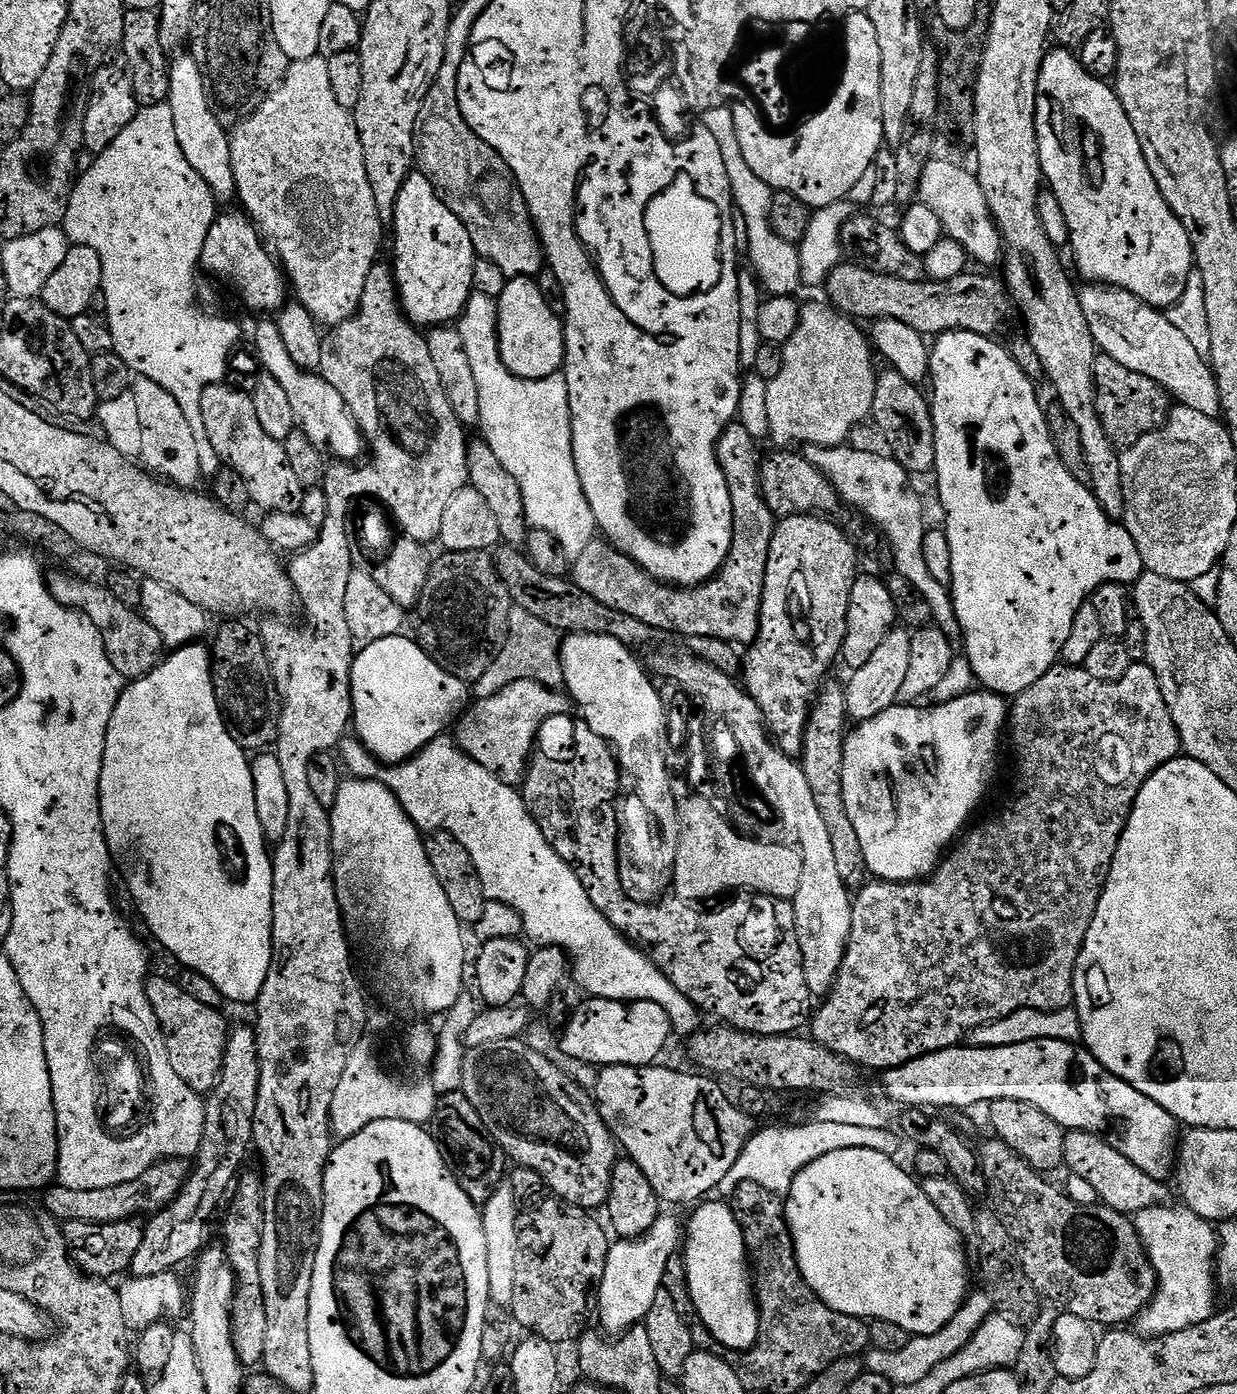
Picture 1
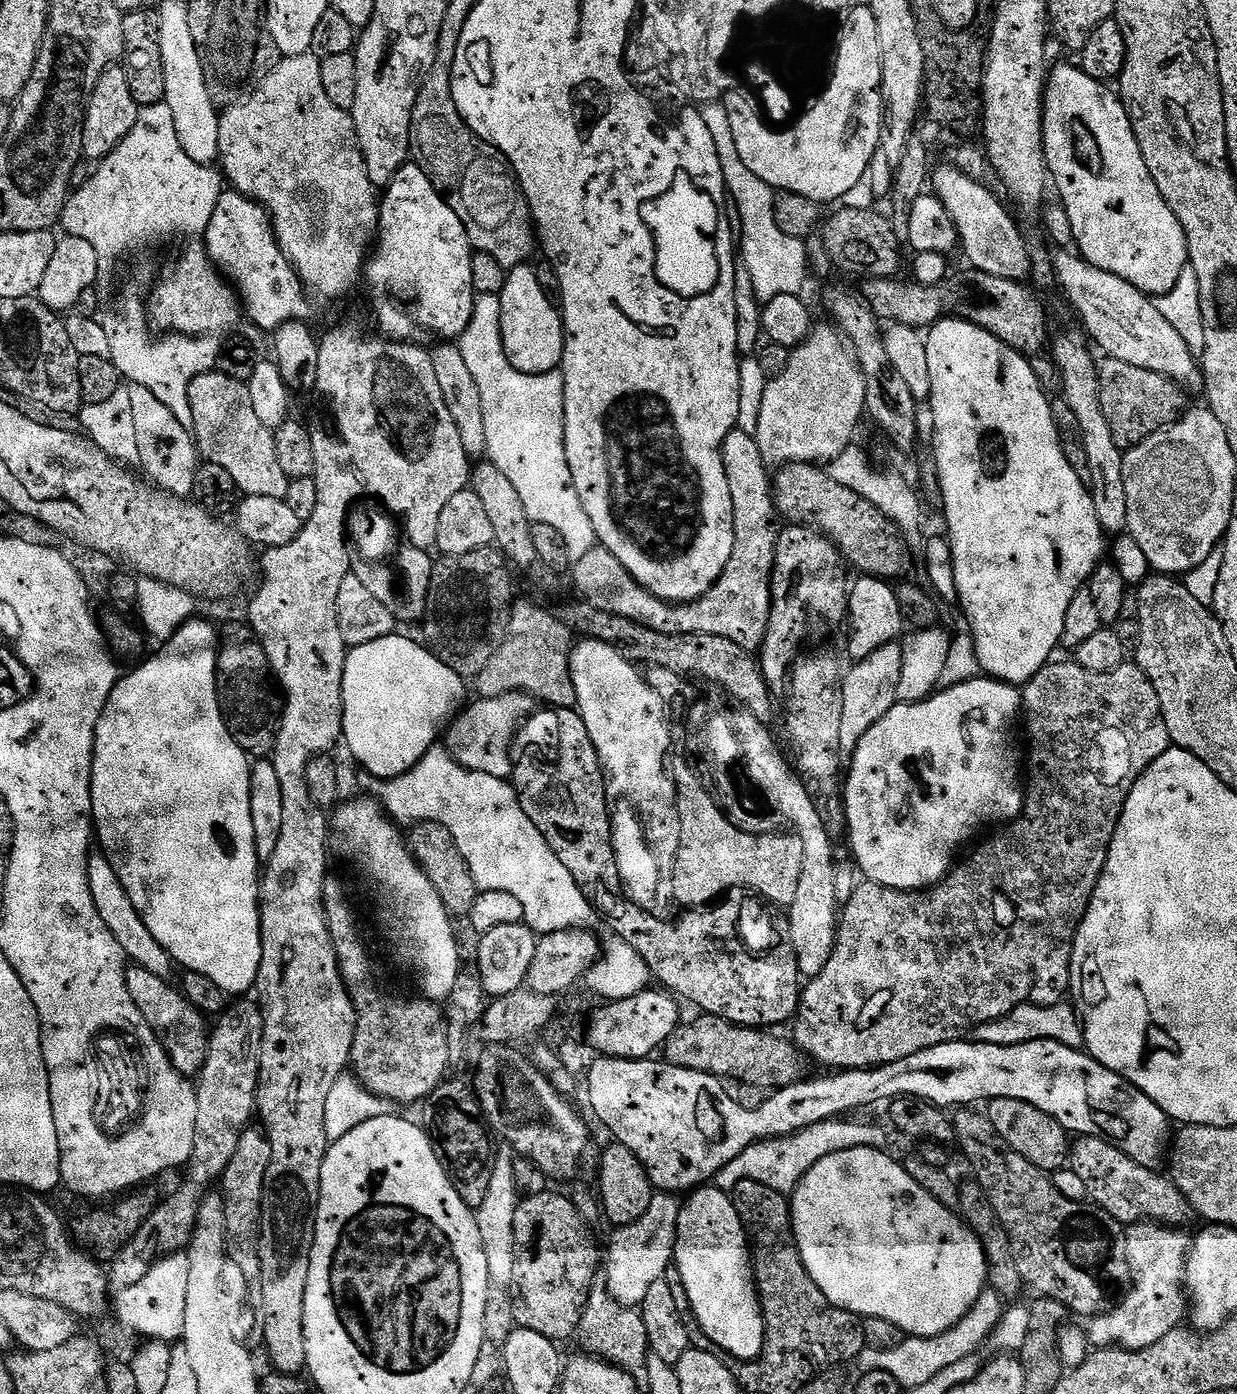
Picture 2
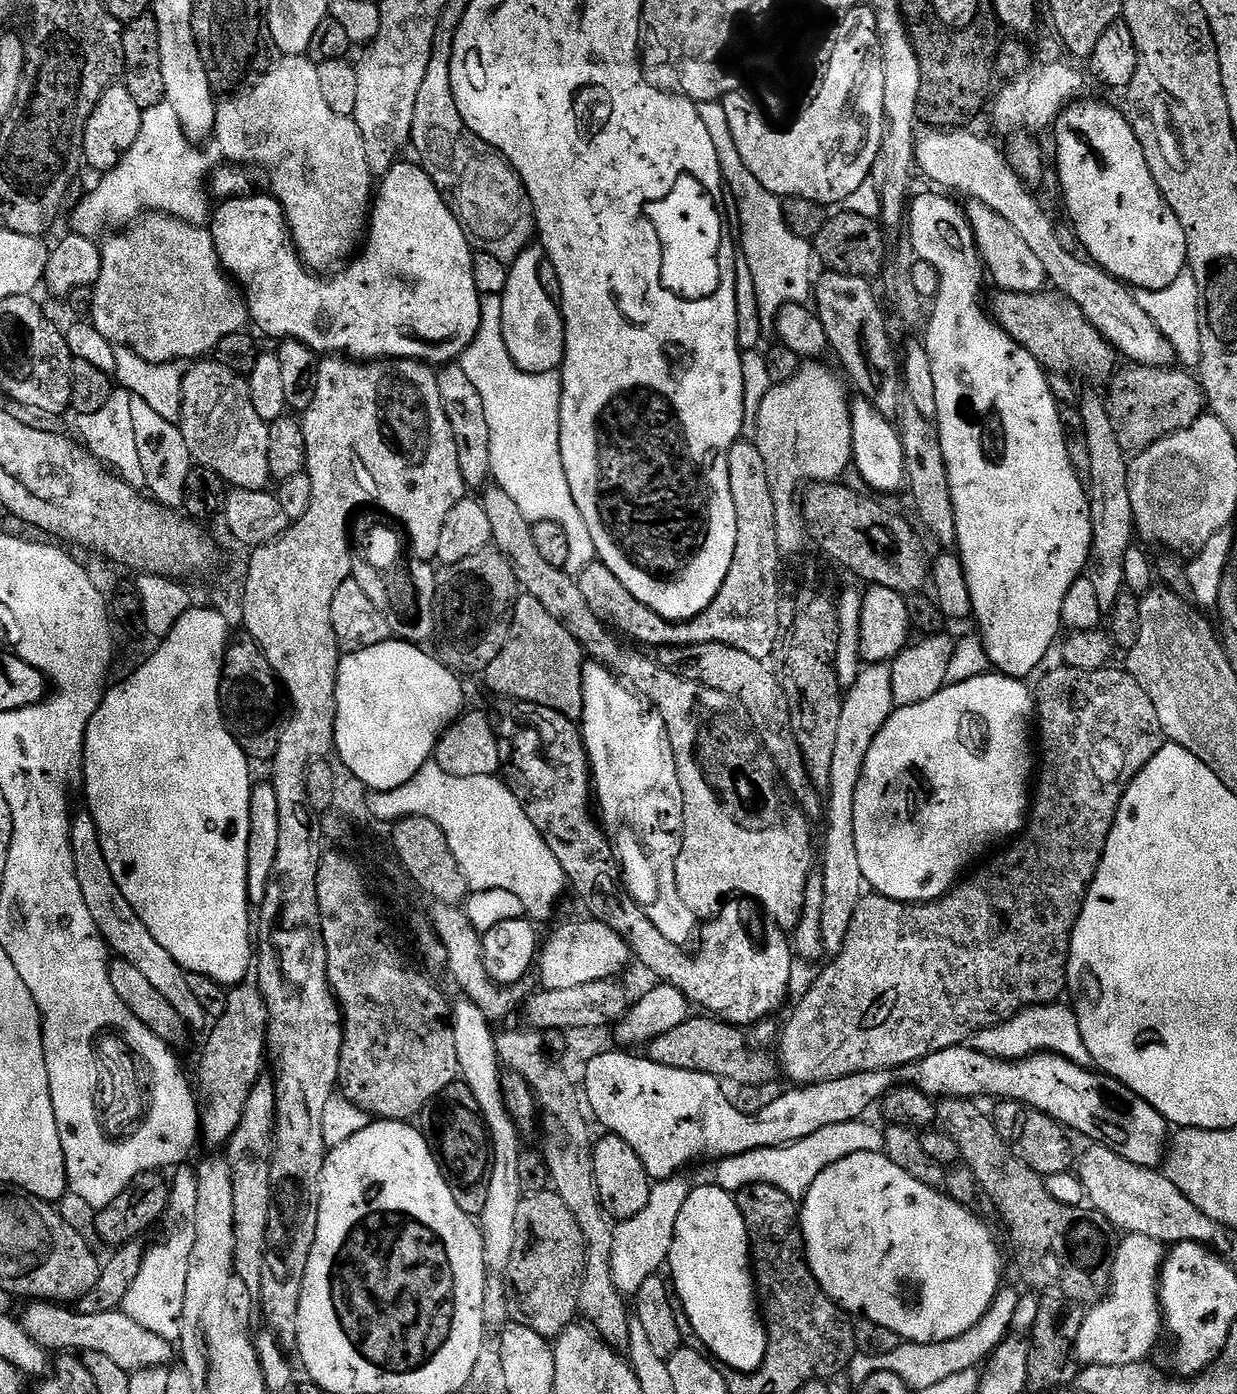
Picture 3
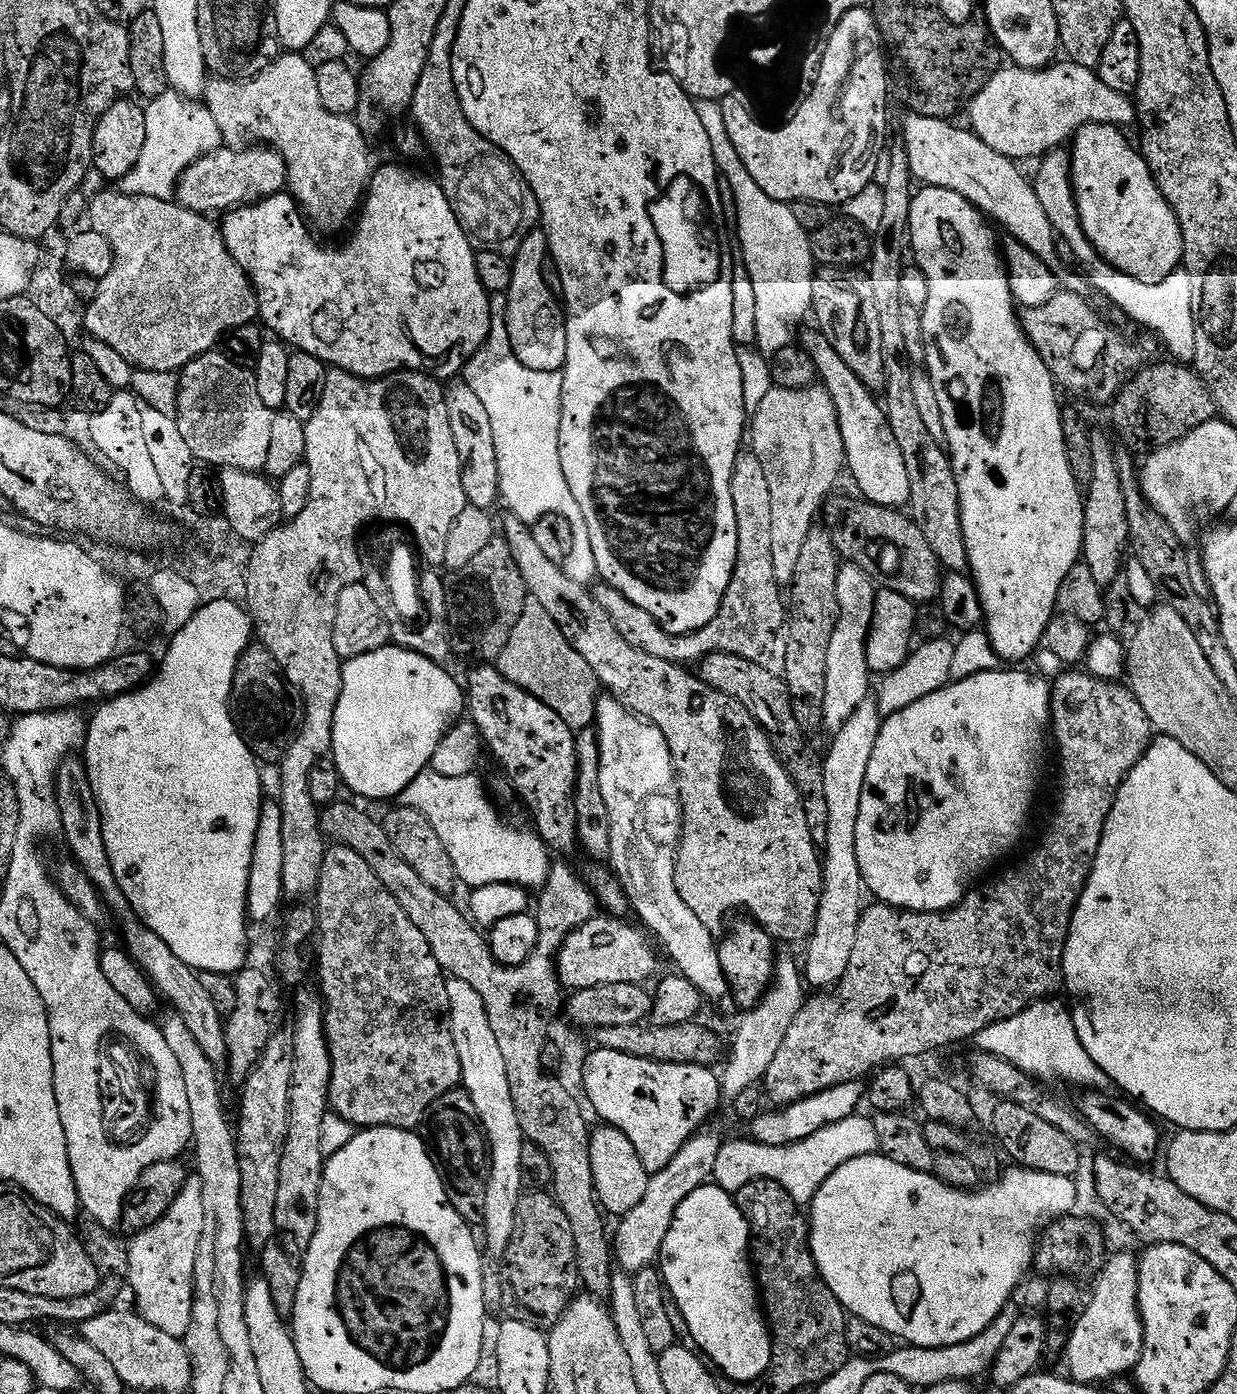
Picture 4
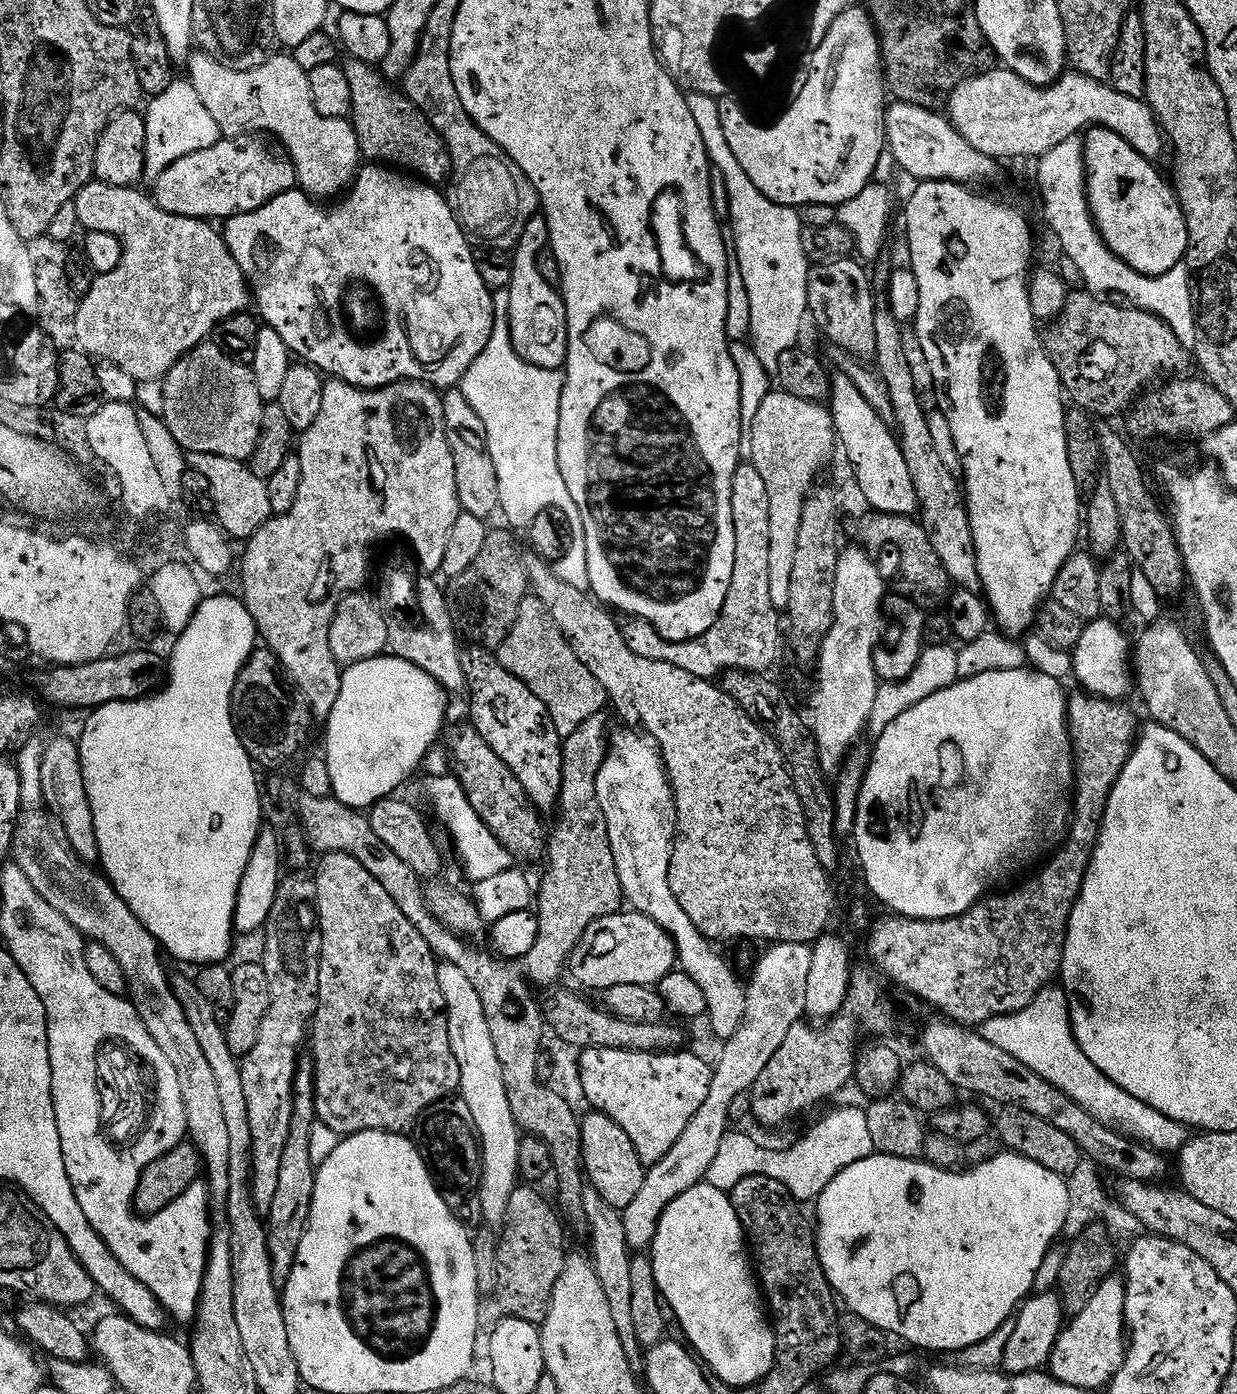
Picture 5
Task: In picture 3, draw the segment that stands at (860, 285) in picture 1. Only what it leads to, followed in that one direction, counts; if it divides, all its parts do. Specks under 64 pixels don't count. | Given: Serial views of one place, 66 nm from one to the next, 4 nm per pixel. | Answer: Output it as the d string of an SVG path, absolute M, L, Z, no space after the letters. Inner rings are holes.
M1000 290L990 304L990 315L997 326L1026 351L1048 372L1075 373L1085 376L1090 383L1107 382L1117 371L1118 353L1106 337L1082 314L1082 310L1070 298L1055 290L1025 292Z

